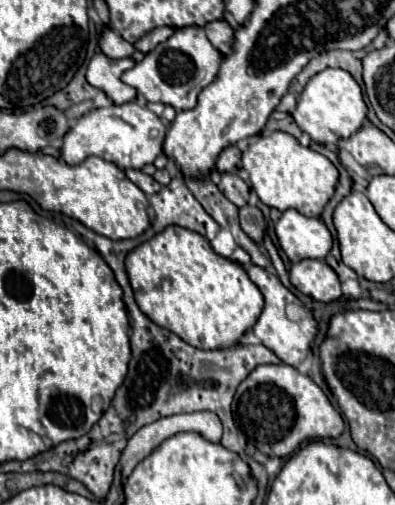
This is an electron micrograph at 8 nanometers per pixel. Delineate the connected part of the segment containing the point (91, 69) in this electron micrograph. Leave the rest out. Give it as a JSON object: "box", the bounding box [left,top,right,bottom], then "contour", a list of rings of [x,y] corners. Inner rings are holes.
{"box":[86,54,136,104],"contour":[[[94,54],[94,58],[88,64],[88,72],[86,72],[86,80],[104,90],[114,104],[124,104],[136,98],[136,90],[128,84],[124,84],[120,80],[122,72],[132,68],[136,62],[132,58],[122,58],[122,60],[112,60],[104,54]]]}

